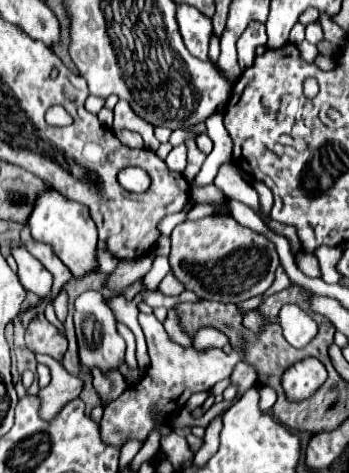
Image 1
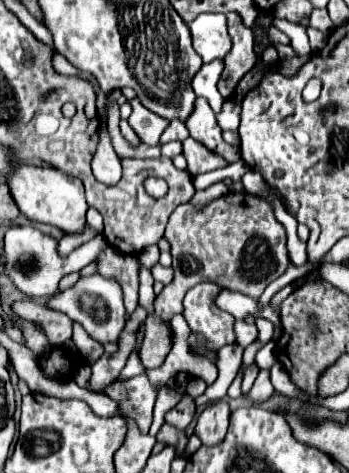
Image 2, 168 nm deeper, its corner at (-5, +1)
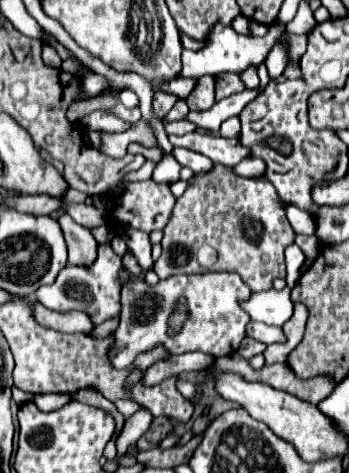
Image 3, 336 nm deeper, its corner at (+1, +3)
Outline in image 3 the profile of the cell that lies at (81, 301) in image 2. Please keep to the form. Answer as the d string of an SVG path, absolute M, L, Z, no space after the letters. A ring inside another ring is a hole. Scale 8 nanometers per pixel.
M110 242L98 246L98 256L94 264L90 266L66 266L60 270L56 280L52 284L40 286L36 290L36 298L40 304L44 304L50 310L68 312L68 310L82 310L86 312L92 322L98 326L106 318L114 318L120 314L120 270L122 270L122 258L112 250Z

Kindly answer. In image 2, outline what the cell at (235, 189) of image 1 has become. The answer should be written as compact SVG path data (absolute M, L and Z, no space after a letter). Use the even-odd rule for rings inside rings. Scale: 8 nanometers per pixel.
M206 98L196 100L194 112L186 120L186 128L188 128L188 132L190 132L190 136L194 140L204 144L216 156L224 158L226 164L234 164L236 160L240 160L240 148L232 146L232 144L226 144L222 140L222 130L220 130L218 122L216 122L216 114L208 106Z

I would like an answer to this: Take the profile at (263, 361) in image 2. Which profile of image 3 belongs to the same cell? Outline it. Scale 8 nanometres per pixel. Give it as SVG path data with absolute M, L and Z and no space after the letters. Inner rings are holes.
M290 288L284 290L266 290L252 294L248 302L244 302L244 310L248 310L250 318L256 322L264 322L270 326L282 326L292 316L292 300Z

